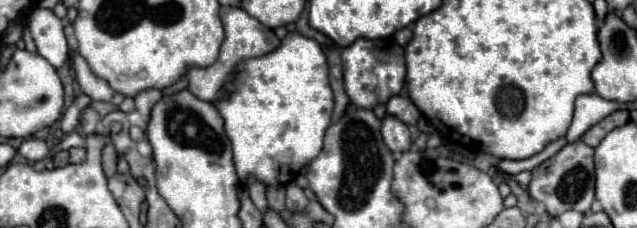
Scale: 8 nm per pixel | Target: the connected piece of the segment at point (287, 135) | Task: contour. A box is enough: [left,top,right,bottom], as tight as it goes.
[212,32,334,186]

